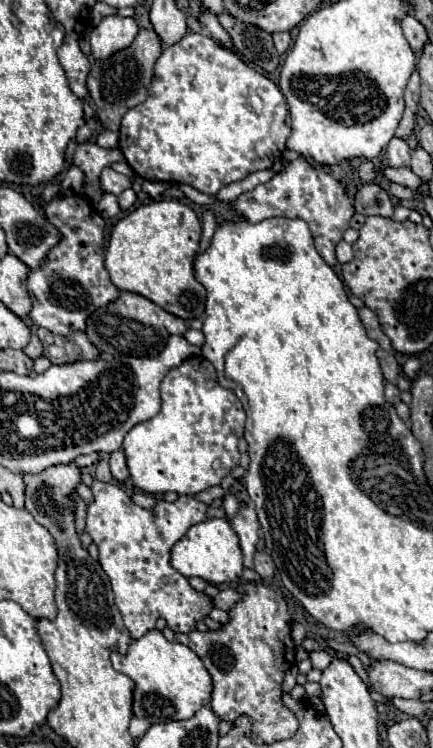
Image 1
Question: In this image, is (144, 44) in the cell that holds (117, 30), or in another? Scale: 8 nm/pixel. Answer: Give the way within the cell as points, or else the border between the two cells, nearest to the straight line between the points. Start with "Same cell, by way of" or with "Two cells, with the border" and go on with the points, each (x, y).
Two cells, with the border (92, 59), (107, 60), (116, 52), (131, 46), (141, 30), (141, 26)

